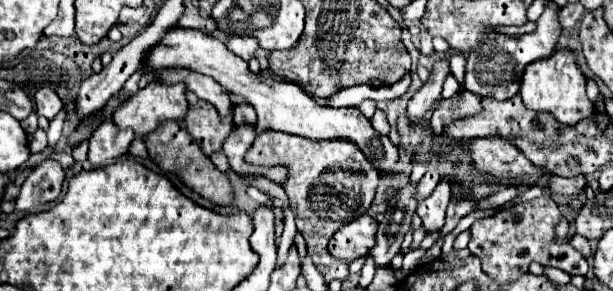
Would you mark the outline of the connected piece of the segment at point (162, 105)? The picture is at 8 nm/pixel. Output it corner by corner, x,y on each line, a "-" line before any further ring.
147,83
145,89
139,89
129,101
125,101
125,105
121,105
115,113
113,113
113,123
117,125
117,129
133,129
137,135
145,137
149,133
153,133
161,123
165,121
177,121
181,123
187,111
187,101
185,101
185,85
177,83
173,87
165,87
161,83

